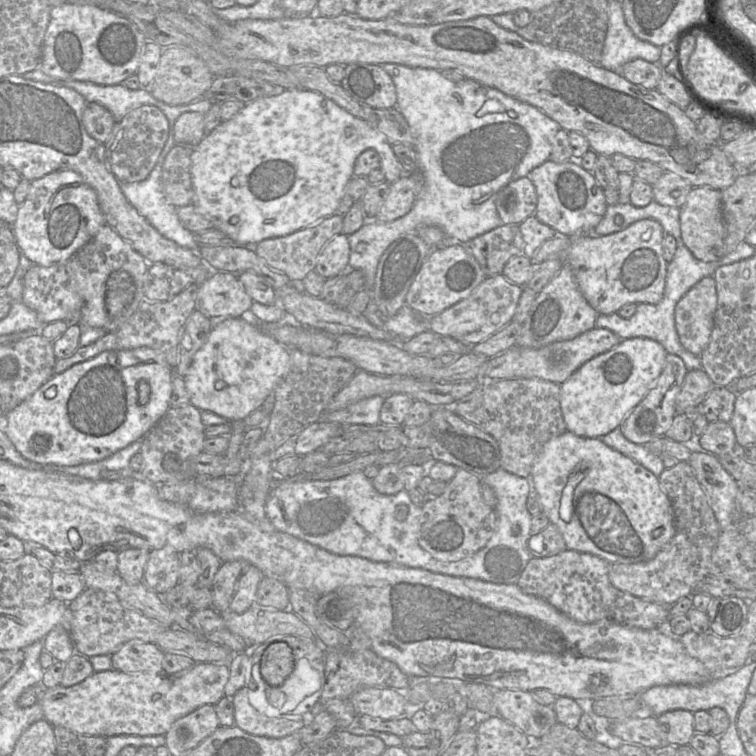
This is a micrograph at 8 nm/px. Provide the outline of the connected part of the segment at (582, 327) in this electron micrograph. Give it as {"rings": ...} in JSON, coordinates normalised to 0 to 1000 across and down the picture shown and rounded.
{"rings":[[[746,349],[737,364],[710,389],[681,458],[717,460],[731,452],[755,450],[787,433],[792,415],[770,390],[757,354]]]}

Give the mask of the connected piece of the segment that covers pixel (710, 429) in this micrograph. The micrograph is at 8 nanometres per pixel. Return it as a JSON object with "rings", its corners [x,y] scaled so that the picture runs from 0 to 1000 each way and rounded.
{"rings":[[[958,557],[938,558],[923,583],[931,595],[947,603],[974,599],[976,589],[968,563]]]}

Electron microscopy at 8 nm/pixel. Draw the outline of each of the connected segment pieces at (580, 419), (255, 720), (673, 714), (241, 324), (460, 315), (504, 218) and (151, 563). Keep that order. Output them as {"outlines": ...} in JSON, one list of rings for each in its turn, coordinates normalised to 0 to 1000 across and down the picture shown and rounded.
{"outlines":[[[[821,450],[808,463],[772,480],[742,508],[741,537],[750,570],[775,579],[794,579],[819,566],[873,497],[882,464],[866,450]]],[[[324,907],[307,922],[311,959],[329,971],[374,976],[398,966],[414,951],[415,946],[411,942],[399,946],[377,944],[369,948],[351,947],[329,930],[329,914],[331,910]]],[[[889,939],[869,947],[872,956],[880,963],[880,983],[909,985],[918,966],[918,946],[910,939]]],[[[333,413],[320,419],[284,423],[270,456],[259,466],[243,499],[251,533],[302,557],[321,556],[362,519],[380,496],[385,464],[349,439]]],[[[664,362],[646,365],[618,394],[566,422],[566,437],[624,459],[677,425],[690,386],[692,380],[675,373]]],[[[692,234],[659,254],[656,276],[665,296],[687,298],[708,283],[710,269],[706,243],[698,234]]],[[[226,722],[198,728],[188,771],[210,787],[235,772],[237,730]]]]}

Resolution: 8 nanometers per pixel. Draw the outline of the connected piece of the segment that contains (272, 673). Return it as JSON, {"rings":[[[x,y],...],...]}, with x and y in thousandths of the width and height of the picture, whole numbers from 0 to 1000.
{"rings":[[[362,849],[347,868],[347,897],[357,907],[372,907],[389,888],[390,877],[385,856],[377,849]]]}

